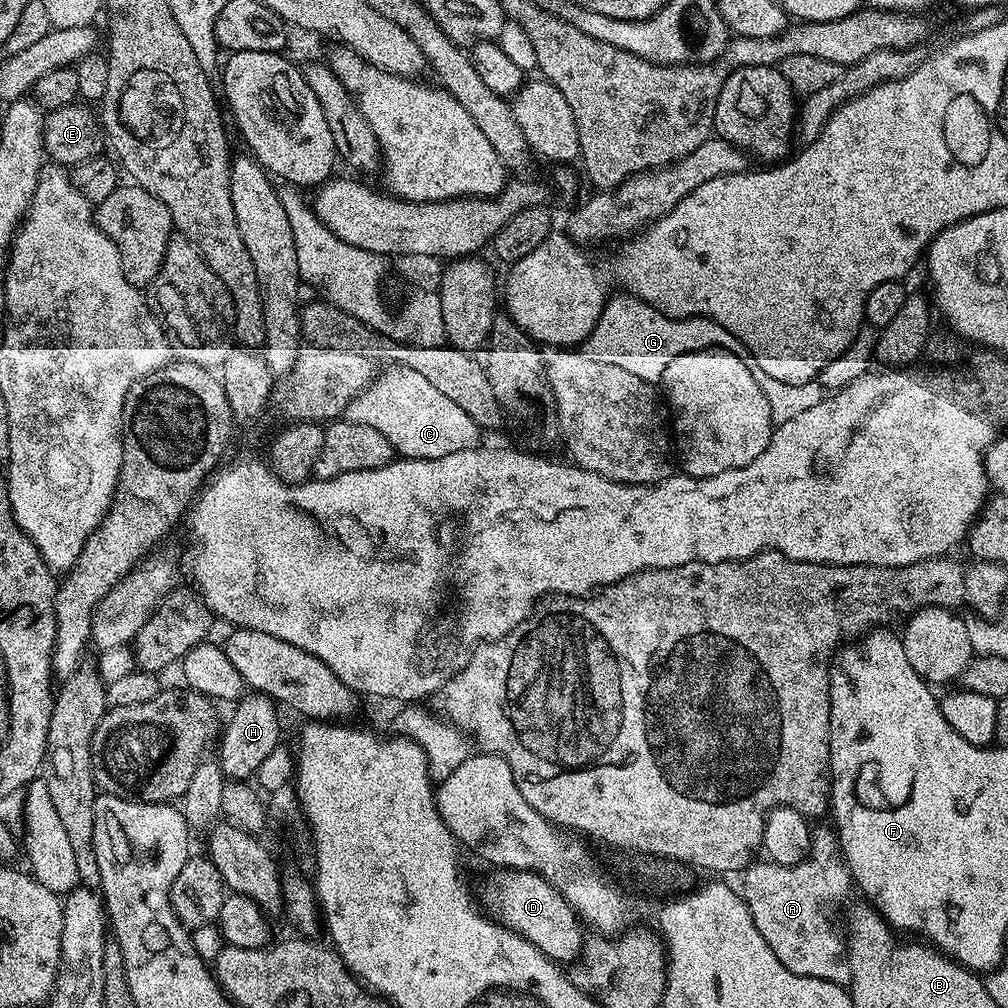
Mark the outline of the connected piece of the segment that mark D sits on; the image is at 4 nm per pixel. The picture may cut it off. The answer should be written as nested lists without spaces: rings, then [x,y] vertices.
[[[506,868],[493,873],[492,881],[484,892],[484,900],[482,896],[483,907],[499,923],[505,924],[519,936],[525,936],[535,948],[542,950],[542,954],[546,954],[557,964],[571,965],[579,957],[586,938],[584,934],[580,934],[582,921],[568,905],[566,898],[562,898],[558,889],[550,886],[538,872]]]

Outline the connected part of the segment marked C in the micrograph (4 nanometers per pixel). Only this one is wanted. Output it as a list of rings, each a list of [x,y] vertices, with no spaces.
[[[389,366],[349,402],[347,419],[362,426],[374,426],[390,442],[393,453],[409,460],[446,458],[458,450],[470,450],[481,443],[482,429],[457,403],[442,394],[418,371]]]

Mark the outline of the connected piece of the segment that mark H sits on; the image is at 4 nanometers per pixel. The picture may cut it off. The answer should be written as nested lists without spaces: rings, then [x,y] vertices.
[[[245,694],[235,701],[232,717],[226,720],[219,737],[218,759],[225,777],[232,782],[248,782],[255,777],[262,762],[270,752],[282,744],[280,738],[280,716],[276,701],[261,694]]]

